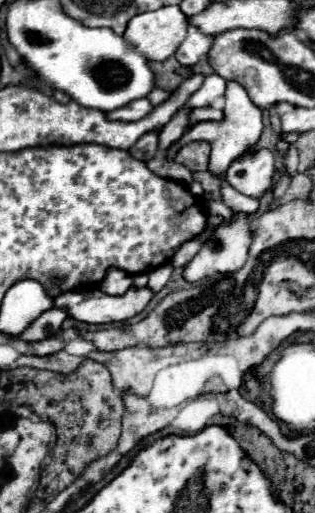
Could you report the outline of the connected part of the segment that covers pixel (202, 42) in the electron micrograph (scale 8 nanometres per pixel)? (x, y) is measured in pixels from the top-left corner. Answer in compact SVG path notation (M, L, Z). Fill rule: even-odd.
M189 26L187 38L181 42L179 50L175 52L175 58L183 64L183 66L193 66L199 60L205 60L209 56L209 50L213 46L213 36L203 34L197 26Z

